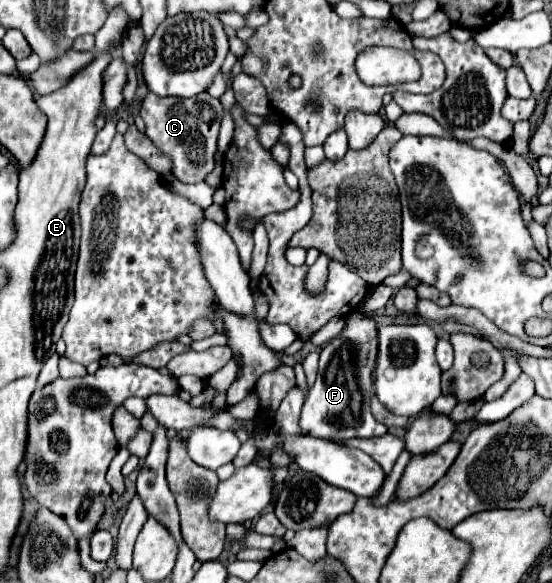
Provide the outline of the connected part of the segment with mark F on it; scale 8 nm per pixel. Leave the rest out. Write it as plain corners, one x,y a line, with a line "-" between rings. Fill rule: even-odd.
353,314
347,320
347,328
341,336
331,340
321,350
319,374
309,390
299,428
305,436
325,438
325,440
351,440
351,438
373,438
387,432
387,426
377,422
369,408
371,396
371,368
377,356
377,328
367,316

